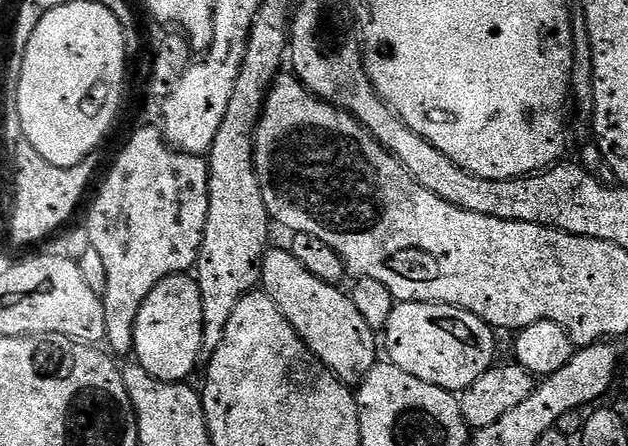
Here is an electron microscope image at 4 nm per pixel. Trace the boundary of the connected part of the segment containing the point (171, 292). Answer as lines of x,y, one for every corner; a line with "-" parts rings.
188,276
162,277
143,293
136,309
136,325
132,328
135,363
163,380
187,381
196,364
205,297
201,285
193,277
192,280

